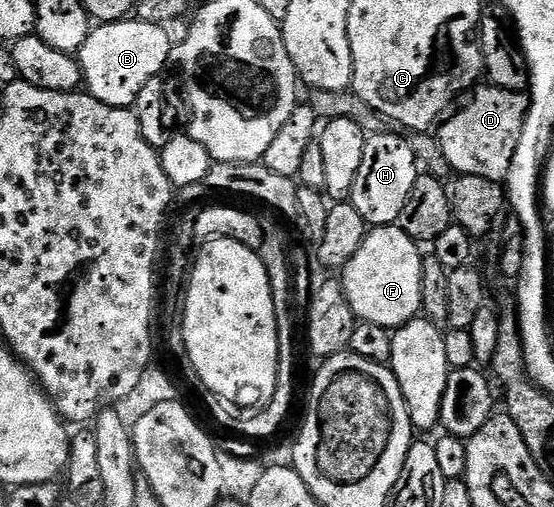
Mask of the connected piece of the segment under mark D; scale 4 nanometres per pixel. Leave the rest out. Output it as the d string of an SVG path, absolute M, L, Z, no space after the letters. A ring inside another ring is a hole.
M492 83L477 88L481 87L474 91L473 98L449 122L446 120L440 126L441 150L454 174L479 175L501 183L509 176L513 165L530 102L521 91L501 89Z

